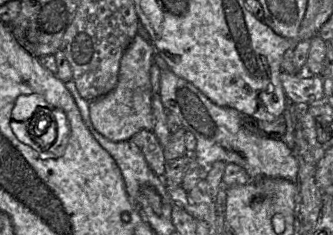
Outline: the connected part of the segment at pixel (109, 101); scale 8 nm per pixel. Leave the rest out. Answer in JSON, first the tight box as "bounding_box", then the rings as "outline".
{"bounding_box":[89,34,154,142],"outline":[[[137,34],[120,60],[118,82],[113,91],[90,102],[89,112],[93,127],[112,142],[130,140],[141,130],[153,129],[153,92],[150,70],[154,62],[153,45]]]}

